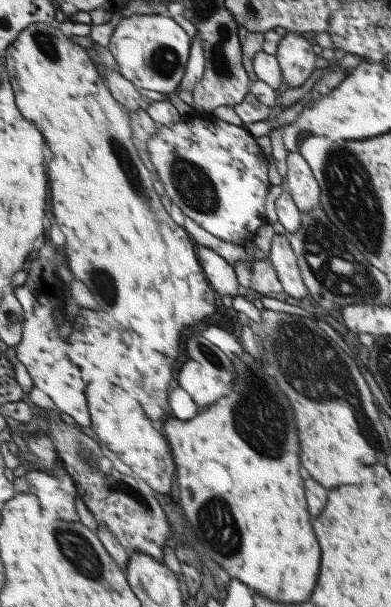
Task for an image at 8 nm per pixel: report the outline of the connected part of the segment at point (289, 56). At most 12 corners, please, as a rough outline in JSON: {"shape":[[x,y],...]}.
{"shape":[[296,32],[275,57],[285,87],[301,87],[314,71],[312,43]]}

